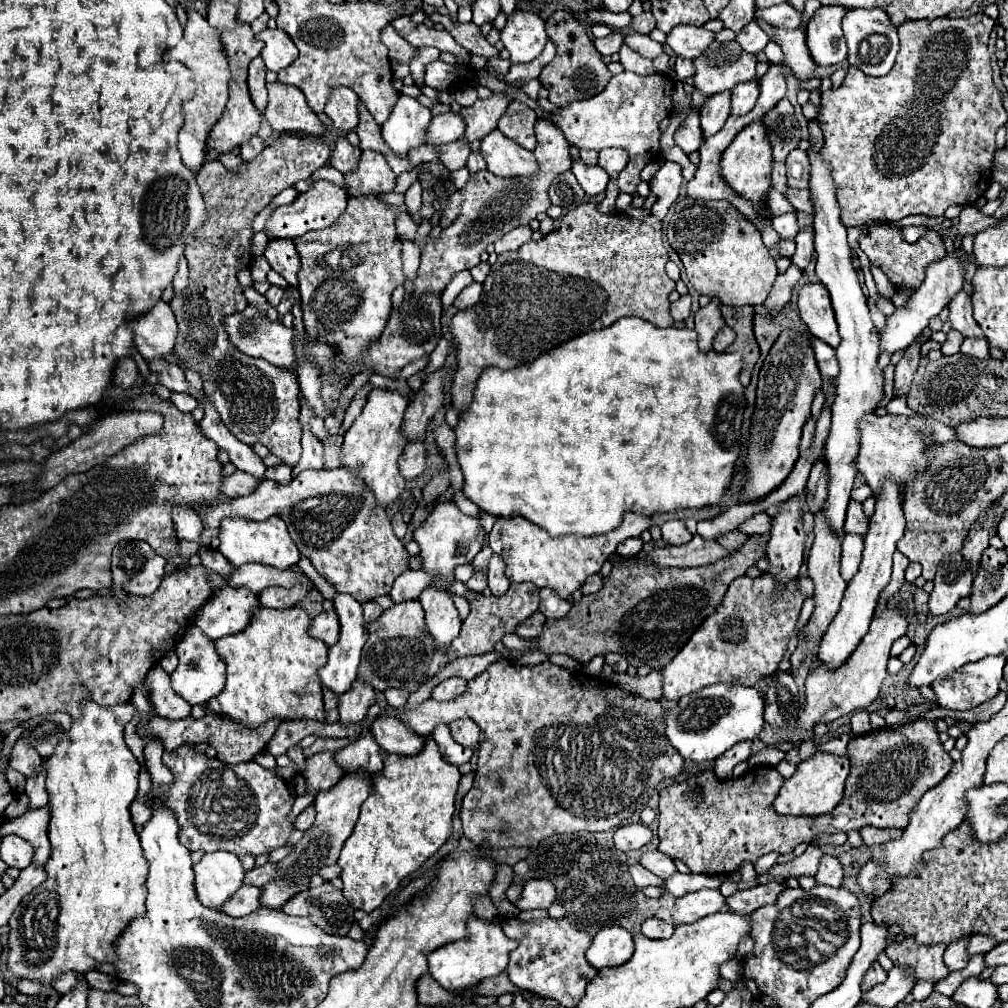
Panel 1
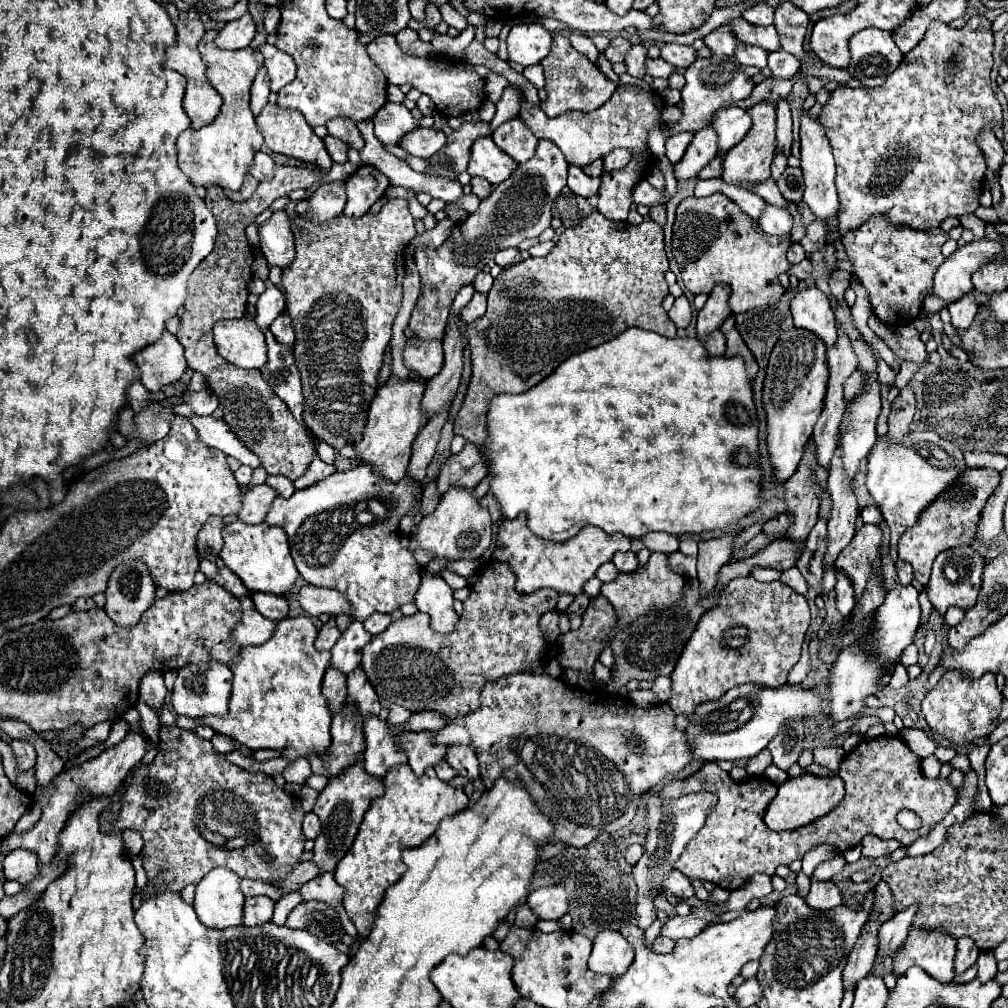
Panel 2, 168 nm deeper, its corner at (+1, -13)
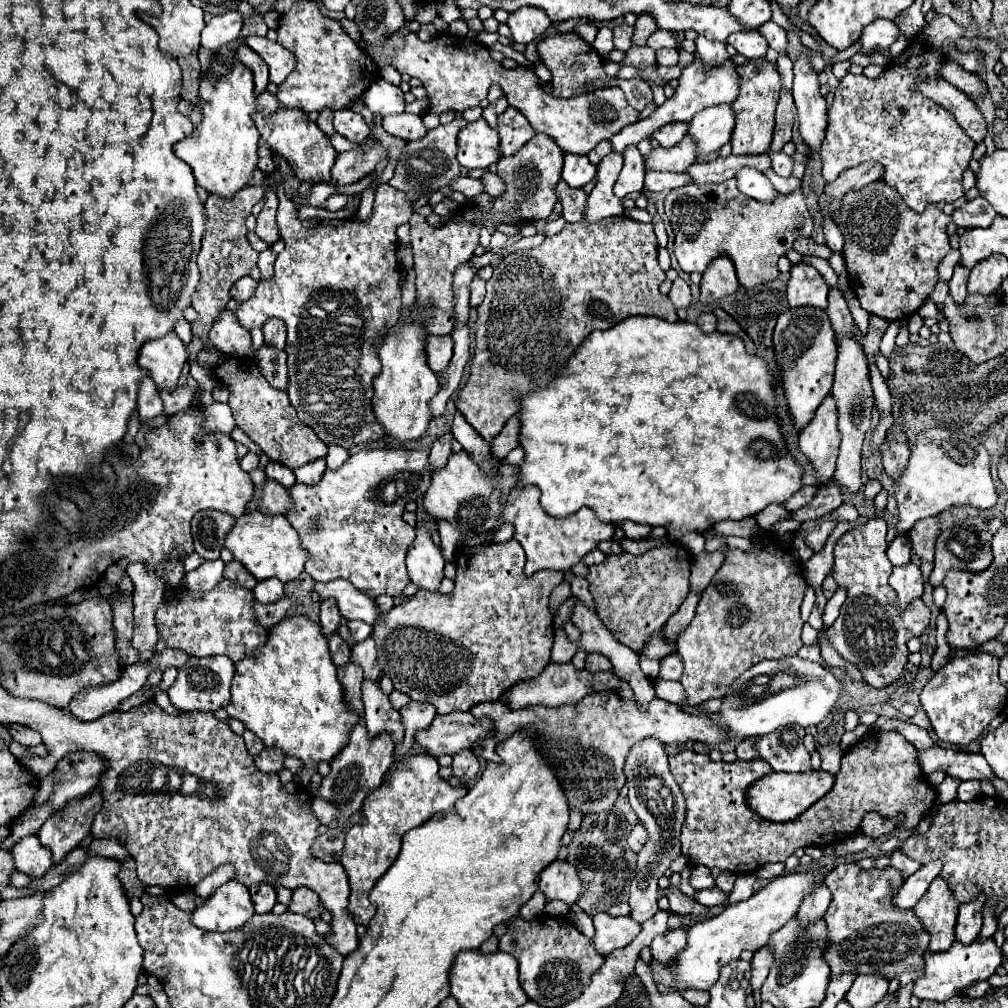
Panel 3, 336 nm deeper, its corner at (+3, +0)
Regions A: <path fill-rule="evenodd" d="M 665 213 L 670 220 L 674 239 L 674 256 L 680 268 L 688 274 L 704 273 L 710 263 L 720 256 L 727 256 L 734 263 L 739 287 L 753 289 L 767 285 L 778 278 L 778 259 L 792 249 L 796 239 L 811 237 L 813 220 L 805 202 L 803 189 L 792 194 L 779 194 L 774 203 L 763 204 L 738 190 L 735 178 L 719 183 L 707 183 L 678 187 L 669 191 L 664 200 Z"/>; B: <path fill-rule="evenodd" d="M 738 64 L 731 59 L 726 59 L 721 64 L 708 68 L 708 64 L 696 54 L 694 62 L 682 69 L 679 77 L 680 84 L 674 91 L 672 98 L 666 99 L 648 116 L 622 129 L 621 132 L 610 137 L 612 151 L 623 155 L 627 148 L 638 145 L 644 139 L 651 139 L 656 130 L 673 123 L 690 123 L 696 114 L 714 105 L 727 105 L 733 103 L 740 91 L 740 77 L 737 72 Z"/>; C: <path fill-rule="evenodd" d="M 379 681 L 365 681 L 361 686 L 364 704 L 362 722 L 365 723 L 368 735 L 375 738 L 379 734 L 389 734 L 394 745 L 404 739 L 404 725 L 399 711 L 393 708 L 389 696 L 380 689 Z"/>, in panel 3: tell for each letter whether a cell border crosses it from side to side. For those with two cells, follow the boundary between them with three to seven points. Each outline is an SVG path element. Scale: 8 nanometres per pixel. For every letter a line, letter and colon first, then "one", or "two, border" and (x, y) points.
A: one
B: one
C: one

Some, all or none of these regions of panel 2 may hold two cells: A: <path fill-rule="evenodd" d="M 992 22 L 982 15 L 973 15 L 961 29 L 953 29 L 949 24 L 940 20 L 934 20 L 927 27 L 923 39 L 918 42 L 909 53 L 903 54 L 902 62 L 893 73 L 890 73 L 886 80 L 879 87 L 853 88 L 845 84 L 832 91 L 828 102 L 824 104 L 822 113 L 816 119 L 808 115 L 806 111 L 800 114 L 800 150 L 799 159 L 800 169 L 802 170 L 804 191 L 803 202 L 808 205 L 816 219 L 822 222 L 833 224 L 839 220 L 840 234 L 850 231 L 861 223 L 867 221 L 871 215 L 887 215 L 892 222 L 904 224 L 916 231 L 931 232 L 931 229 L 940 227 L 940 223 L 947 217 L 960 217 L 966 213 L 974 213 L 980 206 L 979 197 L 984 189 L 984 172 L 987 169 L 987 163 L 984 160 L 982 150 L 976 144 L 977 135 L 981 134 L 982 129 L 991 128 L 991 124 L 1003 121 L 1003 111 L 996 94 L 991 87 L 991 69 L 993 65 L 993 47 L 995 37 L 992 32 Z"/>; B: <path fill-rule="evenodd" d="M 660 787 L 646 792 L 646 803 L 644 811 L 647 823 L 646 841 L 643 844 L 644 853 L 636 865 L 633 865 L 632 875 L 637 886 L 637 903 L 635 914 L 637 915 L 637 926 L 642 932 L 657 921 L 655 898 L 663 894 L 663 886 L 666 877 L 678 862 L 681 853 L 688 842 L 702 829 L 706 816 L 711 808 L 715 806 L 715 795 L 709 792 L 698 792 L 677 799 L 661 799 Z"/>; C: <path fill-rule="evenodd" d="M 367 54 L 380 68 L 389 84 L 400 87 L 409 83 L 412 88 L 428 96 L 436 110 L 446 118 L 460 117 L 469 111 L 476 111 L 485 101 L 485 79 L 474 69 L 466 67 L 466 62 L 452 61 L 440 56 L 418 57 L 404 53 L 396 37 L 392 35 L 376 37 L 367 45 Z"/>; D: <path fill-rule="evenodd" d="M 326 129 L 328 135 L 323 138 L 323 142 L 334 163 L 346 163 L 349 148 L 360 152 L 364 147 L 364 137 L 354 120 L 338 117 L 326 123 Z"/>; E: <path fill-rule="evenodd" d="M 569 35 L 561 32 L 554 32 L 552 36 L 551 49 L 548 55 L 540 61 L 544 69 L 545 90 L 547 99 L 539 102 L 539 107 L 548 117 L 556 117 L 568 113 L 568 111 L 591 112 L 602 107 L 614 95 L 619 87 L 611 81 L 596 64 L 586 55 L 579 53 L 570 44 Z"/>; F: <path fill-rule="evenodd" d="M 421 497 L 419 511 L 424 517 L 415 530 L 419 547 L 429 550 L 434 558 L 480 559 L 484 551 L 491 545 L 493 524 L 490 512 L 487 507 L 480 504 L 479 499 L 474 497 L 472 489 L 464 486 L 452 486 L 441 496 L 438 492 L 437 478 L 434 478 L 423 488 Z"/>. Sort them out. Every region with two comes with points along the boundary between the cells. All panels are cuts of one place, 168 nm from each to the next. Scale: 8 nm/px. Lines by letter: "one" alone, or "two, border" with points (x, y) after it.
A: two, border (816, 118), (824, 127), (835, 164), (834, 185), (839, 202), (836, 213), (837, 219)
B: one
C: one
D: two, border (328, 134), (339, 138), (348, 148)
E: one
F: two, border (441, 496), (433, 510), (424, 516)

